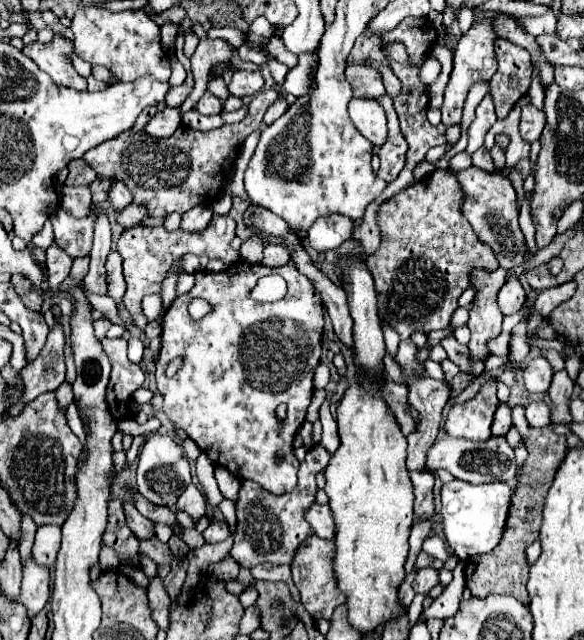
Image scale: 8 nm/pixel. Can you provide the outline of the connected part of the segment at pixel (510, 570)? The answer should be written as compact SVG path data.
M517 405L513 407L513 425L525 439L529 459L525 461L521 469L521 477L517 483L517 489L513 493L513 505L511 505L511 519L507 523L507 531L503 535L503 543L487 555L477 555L471 557L465 565L465 579L467 587L475 597L487 597L491 593L501 593L501 595L513 595L521 603L529 603L529 593L527 593L527 579L529 579L529 563L525 549L539 539L539 527L541 527L541 515L543 515L543 505L549 487L553 485L555 473L559 465L563 463L563 457L567 455L567 437L565 435L555 435L551 429L535 431L527 425L525 419L525 407Z

